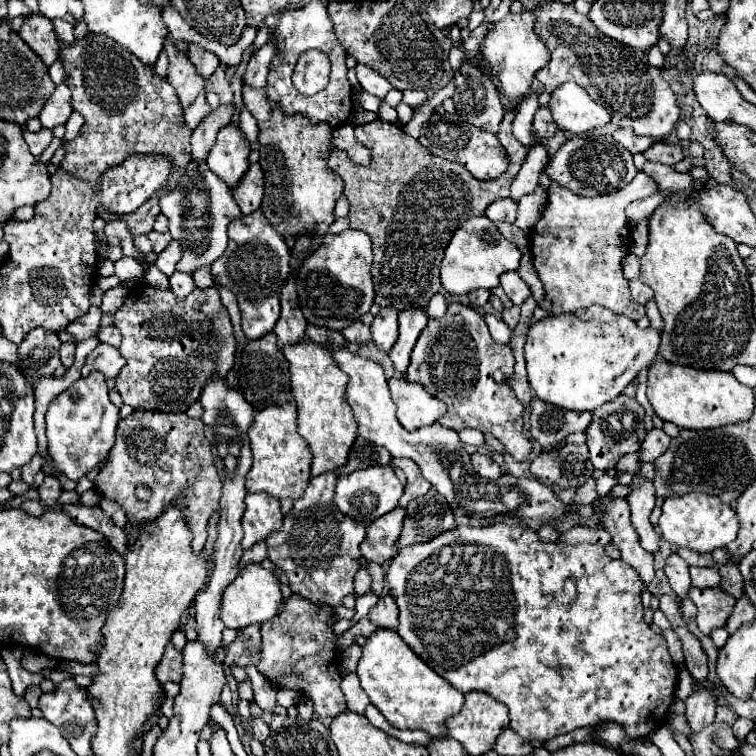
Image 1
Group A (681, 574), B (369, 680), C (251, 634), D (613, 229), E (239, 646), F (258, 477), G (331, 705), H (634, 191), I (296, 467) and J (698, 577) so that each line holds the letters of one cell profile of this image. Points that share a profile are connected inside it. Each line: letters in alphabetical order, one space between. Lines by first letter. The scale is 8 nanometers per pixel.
A
B
C E
D H
F I
G
J

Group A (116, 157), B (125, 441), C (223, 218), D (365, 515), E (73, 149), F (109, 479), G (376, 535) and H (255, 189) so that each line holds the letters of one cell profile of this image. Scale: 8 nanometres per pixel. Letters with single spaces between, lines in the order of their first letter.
A E
B F
C
D
G
H

